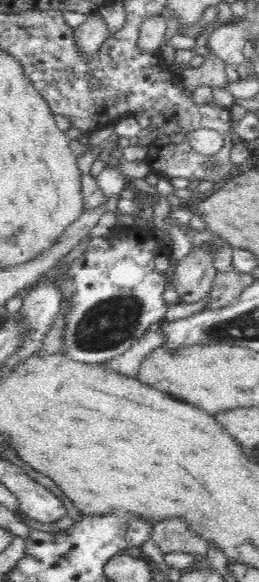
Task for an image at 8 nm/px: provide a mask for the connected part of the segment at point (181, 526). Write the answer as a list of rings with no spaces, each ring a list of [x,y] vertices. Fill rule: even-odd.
[[[168,519],[157,522],[150,532],[150,539],[161,552],[187,552],[207,558],[208,542],[191,530],[191,525],[183,519]]]

